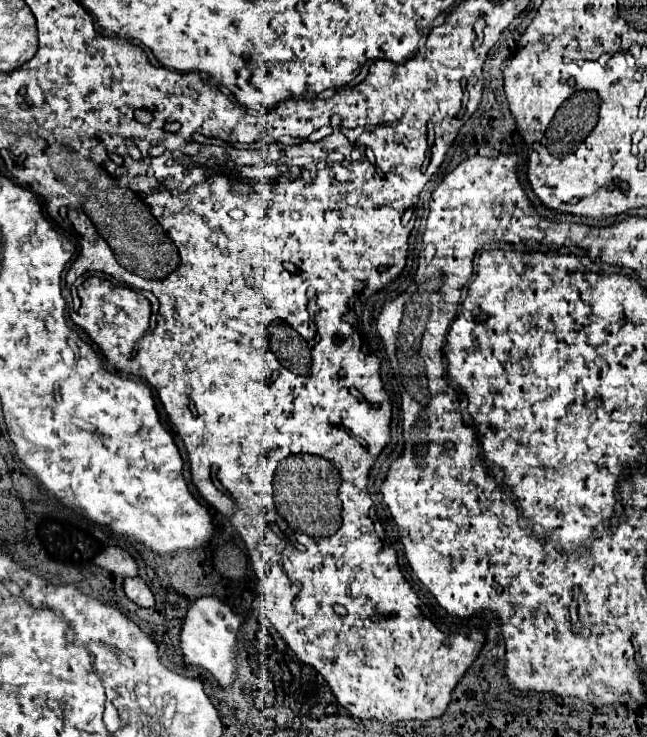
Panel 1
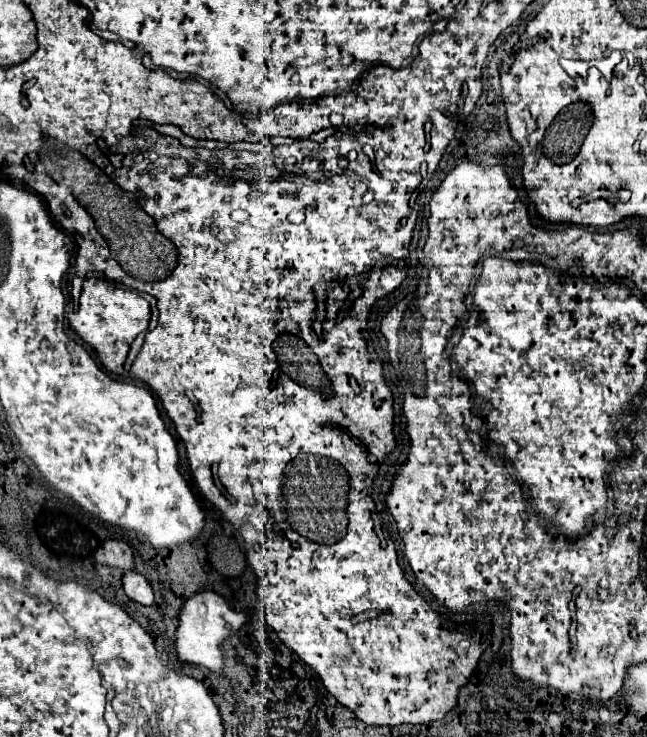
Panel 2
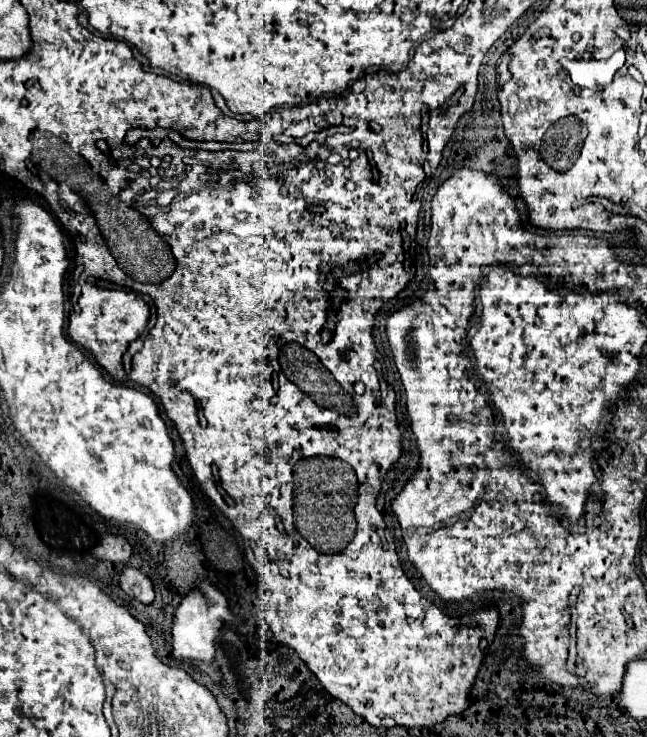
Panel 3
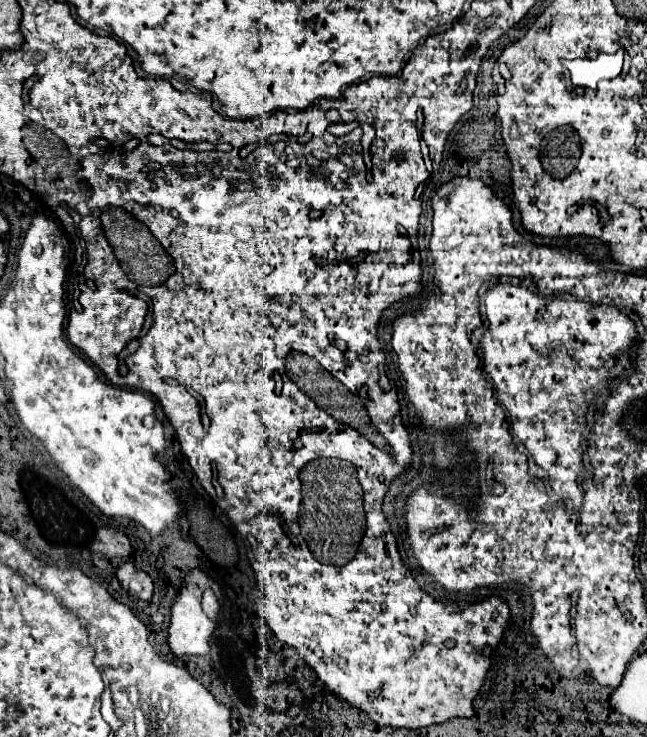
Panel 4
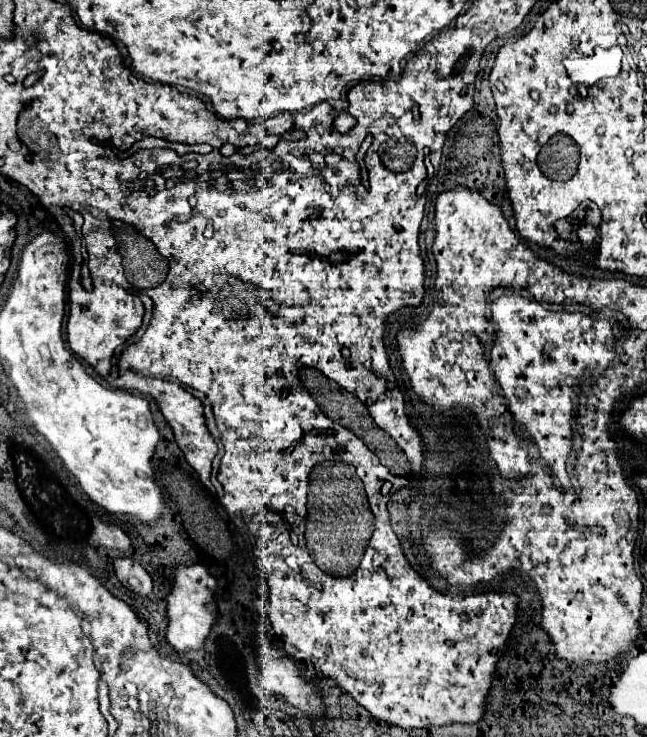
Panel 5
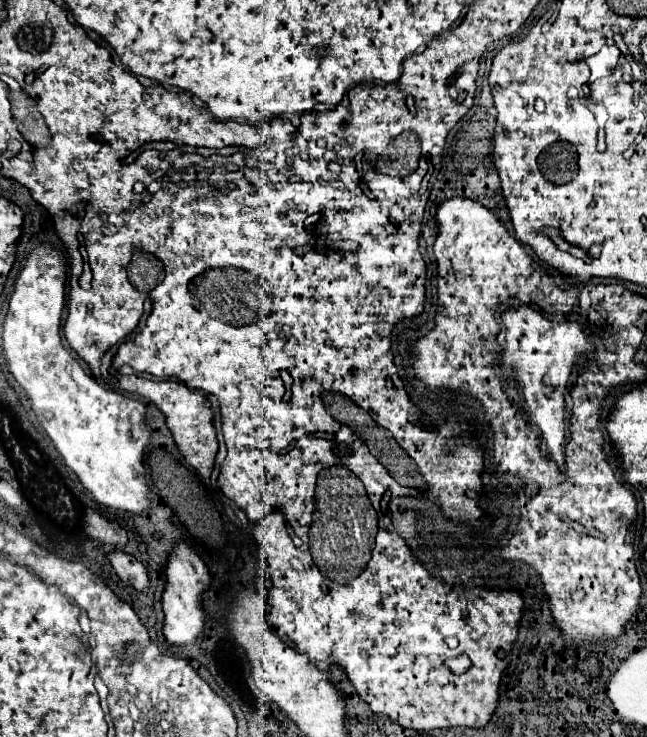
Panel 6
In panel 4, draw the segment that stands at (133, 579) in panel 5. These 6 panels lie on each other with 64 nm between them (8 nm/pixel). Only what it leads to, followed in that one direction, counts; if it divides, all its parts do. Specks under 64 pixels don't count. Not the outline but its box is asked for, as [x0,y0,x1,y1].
[116,562,152,602]

